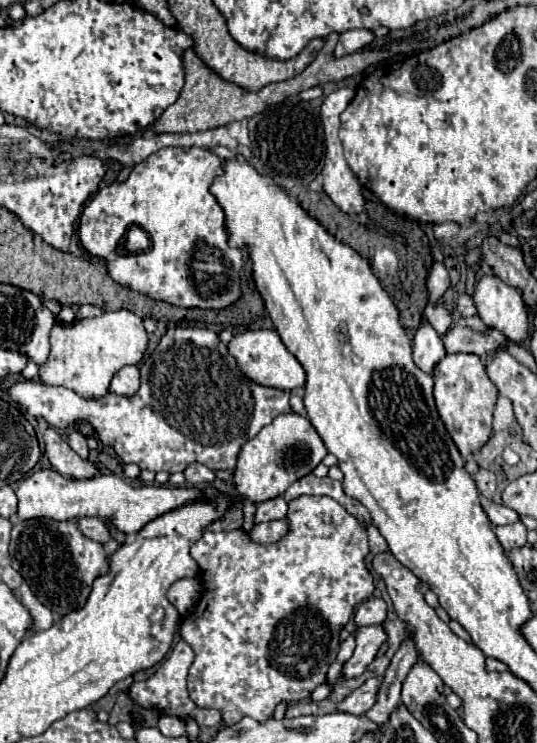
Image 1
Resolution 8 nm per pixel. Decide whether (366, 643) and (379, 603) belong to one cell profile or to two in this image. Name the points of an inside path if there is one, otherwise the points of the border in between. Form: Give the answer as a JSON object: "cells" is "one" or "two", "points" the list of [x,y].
{"cells":"two","points":[[355,627],[365,627],[377,624],[383,625]]}

